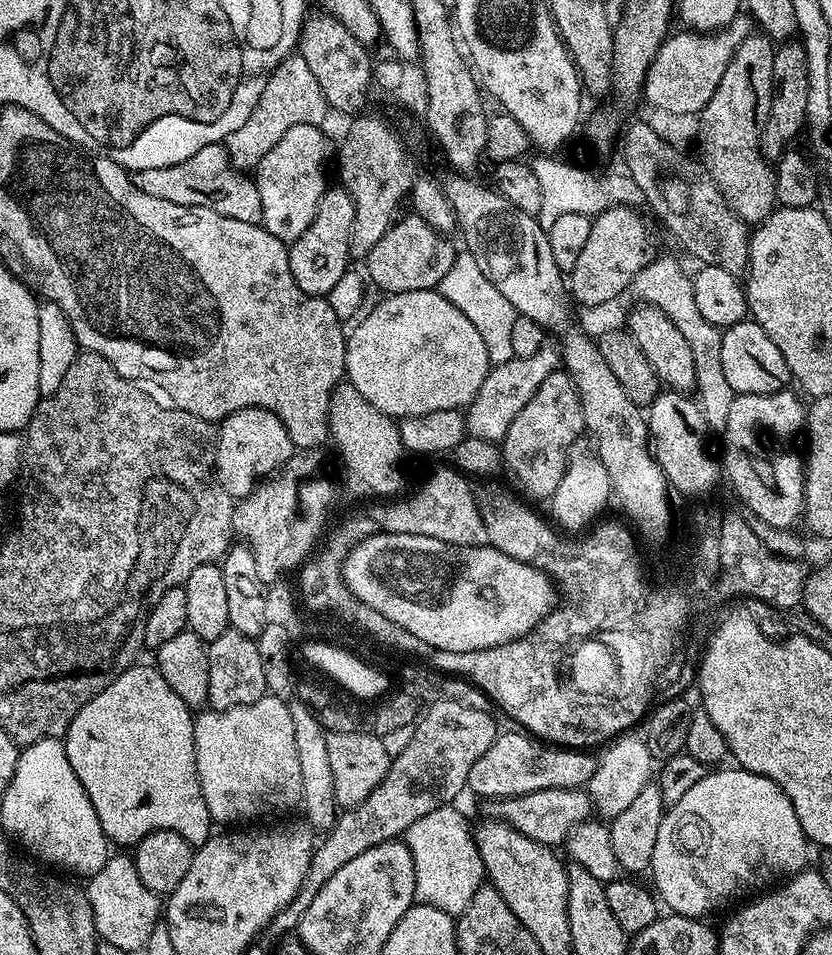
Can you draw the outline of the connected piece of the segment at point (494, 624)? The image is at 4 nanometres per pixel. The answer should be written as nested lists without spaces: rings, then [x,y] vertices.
[[[374,532],[363,540],[356,542],[349,551],[349,557],[346,558],[344,568],[344,586],[351,590],[353,596],[357,596],[368,607],[372,607],[382,616],[396,625],[401,632],[409,632],[420,640],[421,645],[437,648],[440,652],[477,652],[483,648],[493,648],[499,644],[510,644],[513,640],[519,640],[528,635],[537,627],[536,624],[552,608],[552,603],[556,600],[558,594],[557,585],[552,576],[548,575],[534,564],[523,564],[521,560],[515,560],[506,555],[505,552],[499,552],[497,548],[491,546],[454,546],[450,542],[438,542],[438,538],[430,536],[419,536],[418,534],[394,534],[393,532]]]

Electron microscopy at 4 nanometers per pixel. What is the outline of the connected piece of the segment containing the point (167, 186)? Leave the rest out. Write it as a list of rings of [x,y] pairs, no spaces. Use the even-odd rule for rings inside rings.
[[[223,143],[202,146],[202,150],[198,150],[198,154],[190,154],[190,158],[186,158],[186,162],[137,172],[134,179],[139,188],[146,190],[146,194],[154,194],[154,198],[166,198],[166,202],[178,202],[182,206],[206,206],[206,210],[226,214],[226,218],[238,218],[238,222],[260,224],[262,218],[262,198],[258,198],[258,186],[255,179],[241,169],[235,168],[230,162],[228,150]]]

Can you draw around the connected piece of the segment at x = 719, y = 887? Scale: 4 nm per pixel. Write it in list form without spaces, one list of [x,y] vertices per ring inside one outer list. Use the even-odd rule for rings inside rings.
[[[739,766],[731,767],[721,767],[705,774],[702,782],[686,790],[682,799],[665,811],[662,826],[658,826],[650,884],[663,907],[665,904],[668,907],[665,909],[675,915],[707,917],[707,912],[726,907],[731,900],[746,895],[751,888],[763,889],[775,885],[781,878],[791,878],[809,867],[810,841],[802,830],[802,822],[798,822],[798,814],[794,814],[794,806],[787,794],[770,778],[748,772]]]

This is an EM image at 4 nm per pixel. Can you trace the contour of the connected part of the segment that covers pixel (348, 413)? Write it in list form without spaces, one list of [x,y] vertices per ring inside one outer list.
[[[341,382],[330,398],[328,428],[331,443],[336,443],[340,451],[339,459],[354,469],[353,478],[361,489],[376,498],[392,498],[401,491],[404,476],[400,473],[400,459],[406,456],[406,449],[400,425],[393,417],[366,402],[353,384]]]

